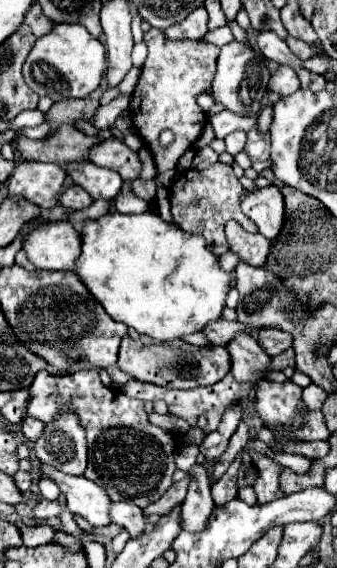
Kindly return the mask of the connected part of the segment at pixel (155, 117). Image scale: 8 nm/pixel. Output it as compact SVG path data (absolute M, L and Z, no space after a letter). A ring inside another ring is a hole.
M159 28L145 32L145 44L149 48L149 56L131 98L131 120L135 120L139 136L151 150L157 170L165 172L177 168L177 160L199 140L203 126L207 124L205 112L197 106L195 98L211 88L213 62L219 56L219 48L215 44L201 44L201 40L167 40ZM163 130L171 130L175 134L175 140L169 146L159 144L159 134Z

